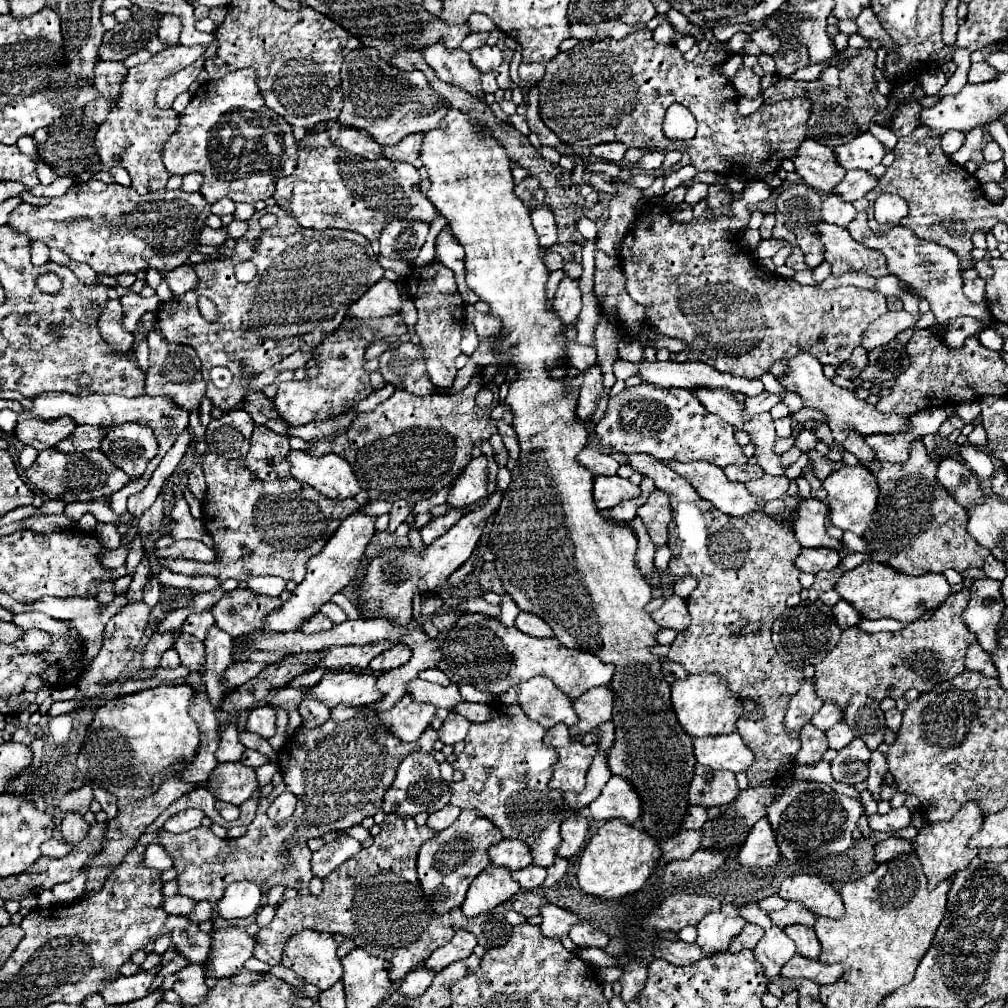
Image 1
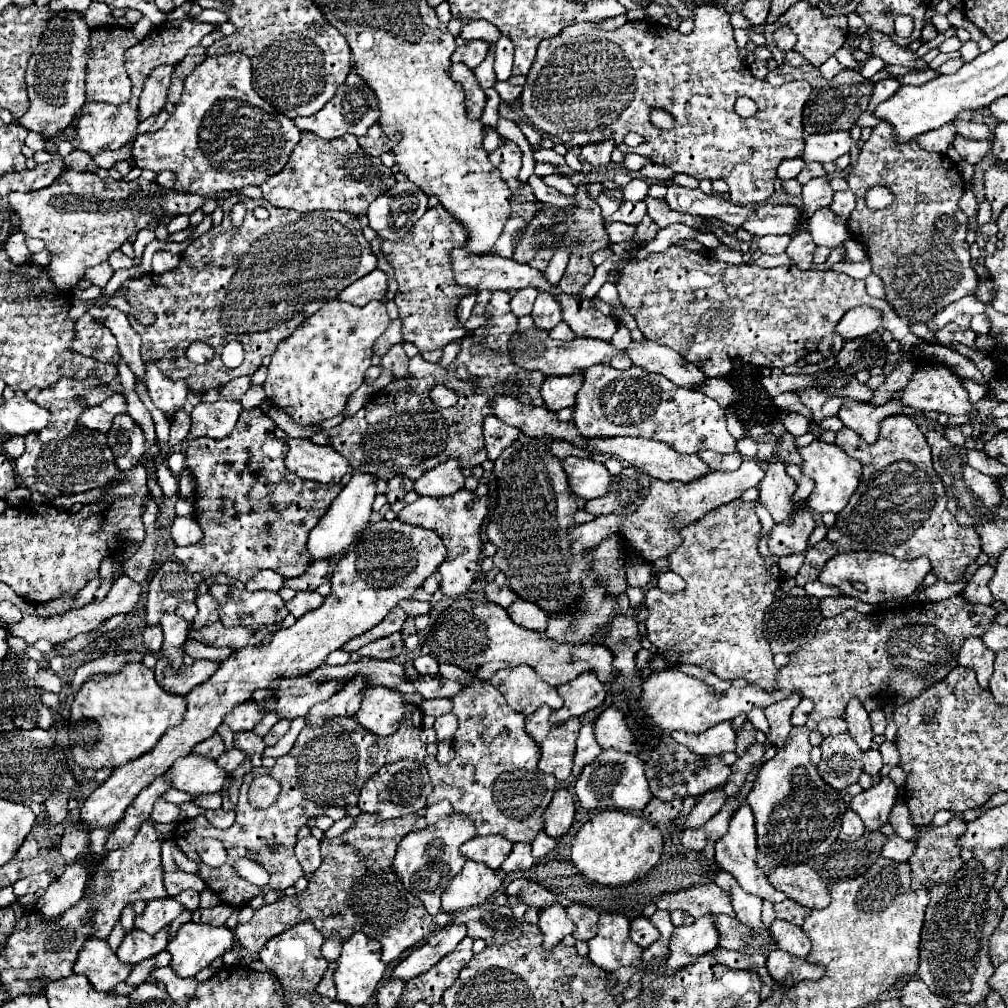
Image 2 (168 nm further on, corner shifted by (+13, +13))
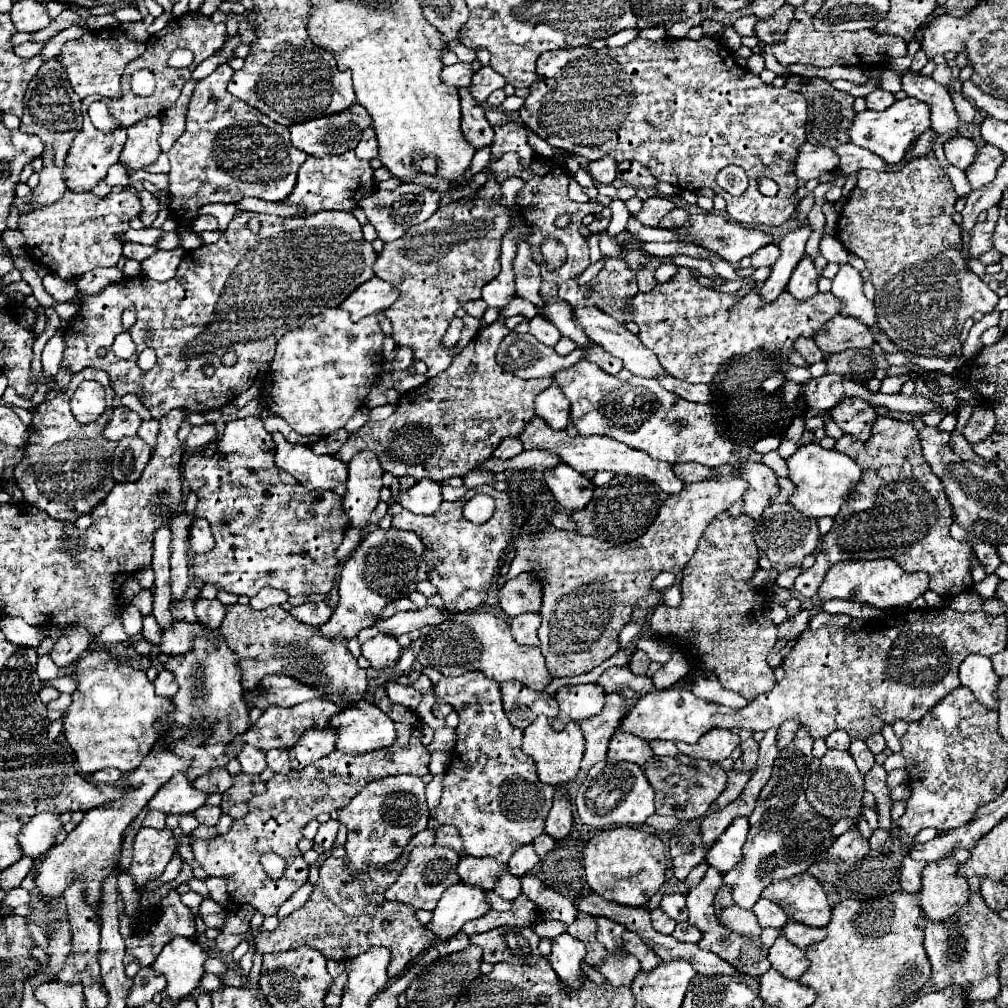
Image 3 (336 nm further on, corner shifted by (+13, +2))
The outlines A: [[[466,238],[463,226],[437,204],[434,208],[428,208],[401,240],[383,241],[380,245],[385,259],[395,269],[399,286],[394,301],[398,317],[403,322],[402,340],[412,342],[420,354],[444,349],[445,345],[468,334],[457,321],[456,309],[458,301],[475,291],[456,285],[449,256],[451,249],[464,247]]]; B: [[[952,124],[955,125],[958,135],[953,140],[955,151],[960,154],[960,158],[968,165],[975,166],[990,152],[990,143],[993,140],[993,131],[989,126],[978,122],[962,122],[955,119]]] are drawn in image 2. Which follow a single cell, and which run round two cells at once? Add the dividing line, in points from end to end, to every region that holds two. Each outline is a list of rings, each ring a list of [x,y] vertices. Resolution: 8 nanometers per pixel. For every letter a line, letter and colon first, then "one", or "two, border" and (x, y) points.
A: one
B: two, border (958, 135), (969, 139), (990, 142)

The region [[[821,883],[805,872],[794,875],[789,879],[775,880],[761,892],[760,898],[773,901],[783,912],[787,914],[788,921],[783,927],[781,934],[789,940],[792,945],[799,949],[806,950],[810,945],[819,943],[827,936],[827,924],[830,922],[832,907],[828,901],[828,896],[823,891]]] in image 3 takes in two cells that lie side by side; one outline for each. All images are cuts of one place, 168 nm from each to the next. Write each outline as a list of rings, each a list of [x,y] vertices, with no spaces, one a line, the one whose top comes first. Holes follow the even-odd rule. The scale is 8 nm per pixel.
[[[805,872],[773,881],[763,889],[760,898],[779,905],[790,921],[813,928],[826,927],[832,907],[821,886],[811,873]]]
[[[787,921],[781,932],[792,945],[796,945],[799,949],[806,950],[810,945],[819,943],[827,936],[827,928],[813,928],[796,921]]]

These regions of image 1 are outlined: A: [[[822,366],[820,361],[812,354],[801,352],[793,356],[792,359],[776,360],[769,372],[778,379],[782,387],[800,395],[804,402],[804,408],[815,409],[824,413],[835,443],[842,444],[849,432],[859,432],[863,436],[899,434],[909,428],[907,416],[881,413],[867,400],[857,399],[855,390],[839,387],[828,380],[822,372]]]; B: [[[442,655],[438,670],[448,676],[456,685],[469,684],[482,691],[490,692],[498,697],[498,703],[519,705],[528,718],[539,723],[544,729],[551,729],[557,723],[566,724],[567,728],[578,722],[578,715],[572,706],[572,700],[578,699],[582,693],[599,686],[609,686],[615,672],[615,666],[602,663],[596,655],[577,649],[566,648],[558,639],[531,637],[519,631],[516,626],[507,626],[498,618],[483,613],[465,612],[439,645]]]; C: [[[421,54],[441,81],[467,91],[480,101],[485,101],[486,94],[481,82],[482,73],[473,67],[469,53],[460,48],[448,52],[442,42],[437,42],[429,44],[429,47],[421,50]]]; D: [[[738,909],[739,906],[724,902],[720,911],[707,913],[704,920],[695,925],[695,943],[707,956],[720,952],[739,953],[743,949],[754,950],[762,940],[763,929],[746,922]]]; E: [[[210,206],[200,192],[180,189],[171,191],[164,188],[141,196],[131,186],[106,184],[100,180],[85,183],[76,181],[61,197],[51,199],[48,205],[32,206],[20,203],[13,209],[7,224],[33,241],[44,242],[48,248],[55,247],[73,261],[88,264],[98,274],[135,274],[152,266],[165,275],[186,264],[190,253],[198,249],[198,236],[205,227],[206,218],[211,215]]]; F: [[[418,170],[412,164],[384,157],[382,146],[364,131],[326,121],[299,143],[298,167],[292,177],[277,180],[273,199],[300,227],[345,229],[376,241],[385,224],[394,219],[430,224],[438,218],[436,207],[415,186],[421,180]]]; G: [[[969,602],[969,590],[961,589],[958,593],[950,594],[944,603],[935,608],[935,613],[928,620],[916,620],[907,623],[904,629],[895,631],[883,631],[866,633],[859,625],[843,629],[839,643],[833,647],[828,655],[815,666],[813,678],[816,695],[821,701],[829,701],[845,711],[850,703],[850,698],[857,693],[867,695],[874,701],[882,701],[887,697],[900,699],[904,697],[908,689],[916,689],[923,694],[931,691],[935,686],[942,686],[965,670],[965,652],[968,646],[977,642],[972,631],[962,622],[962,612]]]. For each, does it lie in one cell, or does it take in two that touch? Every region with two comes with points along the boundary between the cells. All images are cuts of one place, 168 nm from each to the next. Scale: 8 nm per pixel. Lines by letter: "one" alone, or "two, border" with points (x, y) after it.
A: one
B: two, border (497, 696), (510, 686), (528, 680), (532, 676), (543, 675), (549, 678), (571, 700)
C: one
D: two, border (746, 922), (739, 933), (731, 939), (727, 948), (728, 951)
E: one
F: one
G: one

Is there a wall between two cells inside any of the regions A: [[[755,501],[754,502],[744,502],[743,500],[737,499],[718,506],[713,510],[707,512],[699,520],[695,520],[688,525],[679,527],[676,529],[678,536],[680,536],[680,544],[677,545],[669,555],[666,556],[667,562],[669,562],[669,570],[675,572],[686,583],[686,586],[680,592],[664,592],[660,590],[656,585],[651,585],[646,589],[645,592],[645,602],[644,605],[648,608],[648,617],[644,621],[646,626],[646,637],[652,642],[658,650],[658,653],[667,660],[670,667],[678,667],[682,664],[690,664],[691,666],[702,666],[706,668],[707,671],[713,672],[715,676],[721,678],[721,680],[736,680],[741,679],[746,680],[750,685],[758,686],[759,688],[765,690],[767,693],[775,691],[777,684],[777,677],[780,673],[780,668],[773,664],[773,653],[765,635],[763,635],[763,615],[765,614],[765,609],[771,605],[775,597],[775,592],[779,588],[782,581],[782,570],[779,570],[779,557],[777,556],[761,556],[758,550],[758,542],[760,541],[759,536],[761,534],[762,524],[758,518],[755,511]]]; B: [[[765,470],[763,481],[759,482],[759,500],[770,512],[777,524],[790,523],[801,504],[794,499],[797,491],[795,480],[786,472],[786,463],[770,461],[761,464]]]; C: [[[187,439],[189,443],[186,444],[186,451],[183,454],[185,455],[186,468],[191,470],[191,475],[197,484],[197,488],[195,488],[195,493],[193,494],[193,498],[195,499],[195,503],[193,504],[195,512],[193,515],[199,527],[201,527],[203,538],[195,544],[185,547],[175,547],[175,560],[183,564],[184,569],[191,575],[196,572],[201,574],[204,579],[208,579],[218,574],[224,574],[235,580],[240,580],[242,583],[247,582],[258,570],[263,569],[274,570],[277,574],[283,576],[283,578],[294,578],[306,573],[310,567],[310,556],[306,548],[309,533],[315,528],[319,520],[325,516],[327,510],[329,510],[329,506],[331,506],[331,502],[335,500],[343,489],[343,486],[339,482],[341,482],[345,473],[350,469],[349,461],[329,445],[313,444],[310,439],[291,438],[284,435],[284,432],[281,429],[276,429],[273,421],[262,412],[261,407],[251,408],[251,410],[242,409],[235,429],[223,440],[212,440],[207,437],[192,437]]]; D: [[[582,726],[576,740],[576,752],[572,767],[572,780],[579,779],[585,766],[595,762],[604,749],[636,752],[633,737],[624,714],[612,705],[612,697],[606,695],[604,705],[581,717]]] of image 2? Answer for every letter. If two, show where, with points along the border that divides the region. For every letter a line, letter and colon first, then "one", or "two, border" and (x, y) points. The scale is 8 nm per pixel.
A: one
B: one
C: two, border (276, 429), (275, 435), (285, 445), (283, 462), (290, 471), (305, 479), (338, 483)
D: two, border (611, 705), (606, 706), (591, 722), (591, 733), (595, 740), (604, 748)

